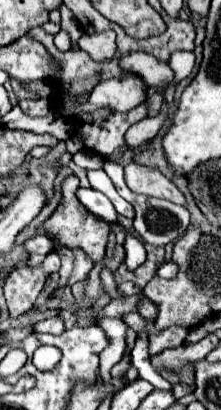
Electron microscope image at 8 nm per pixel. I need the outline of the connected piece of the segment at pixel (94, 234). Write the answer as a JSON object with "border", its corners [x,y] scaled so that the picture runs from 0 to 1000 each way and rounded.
{"border":[[[312,429],[285,449],[285,483],[267,507],[240,517],[240,527],[204,541],[204,556],[231,576],[267,580],[267,590],[303,605],[376,605],[421,639],[448,639],[475,624],[475,595],[484,595],[484,576],[502,551],[466,537],[448,537],[439,527],[421,527],[367,493],[348,493],[348,463],[357,463],[357,434],[348,429]]]}

